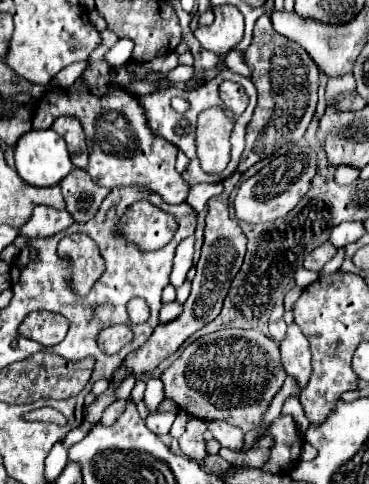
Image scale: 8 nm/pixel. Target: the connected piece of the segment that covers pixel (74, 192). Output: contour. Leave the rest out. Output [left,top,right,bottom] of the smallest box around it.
[62,169,110,223]

